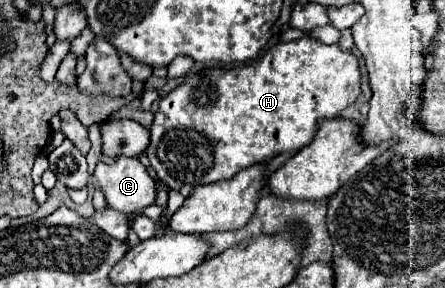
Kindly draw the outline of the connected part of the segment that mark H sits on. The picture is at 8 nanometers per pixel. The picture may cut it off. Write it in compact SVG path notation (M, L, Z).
M301 37L301 39L295 39L295 41L287 41L287 43L277 43L277 45L269 47L259 59L255 59L255 61L243 65L243 67L233 67L233 69L225 69L225 71L213 69L213 73L209 69L209 73L187 77L183 85L179 85L167 97L163 97L161 103L159 103L159 109L155 111L153 125L149 129L151 131L151 145L147 149L147 157L151 161L151 167L157 171L159 179L165 181L169 189L179 191L181 195L187 197L191 193L191 187L231 179L235 173L239 173L247 167L271 161L277 155L301 151L301 147L305 147L313 139L313 133L317 131L317 121L319 119L335 119L347 105L351 105L359 97L359 93L361 93L361 69L359 69L359 59L353 53L341 51L339 45L325 45L325 43L321 43L317 39L311 39L311 37Z

